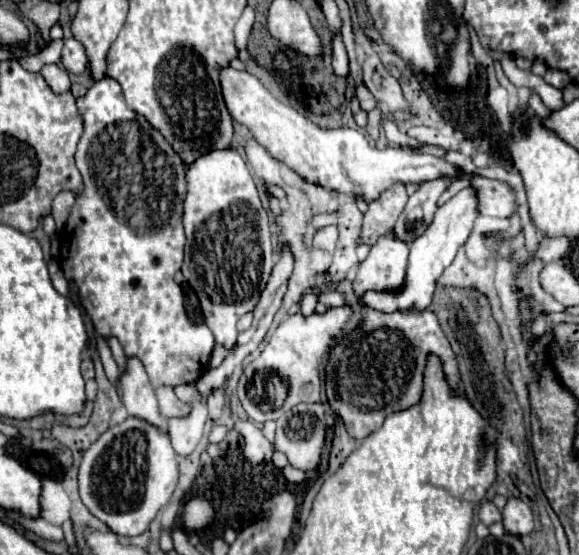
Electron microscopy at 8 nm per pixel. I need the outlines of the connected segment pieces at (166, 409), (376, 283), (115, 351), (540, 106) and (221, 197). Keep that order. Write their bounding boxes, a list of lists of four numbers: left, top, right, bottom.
[[156,387,192,419],[354,229,408,297],[108,337,126,373],[528,89,550,115],[182,147,276,349]]

